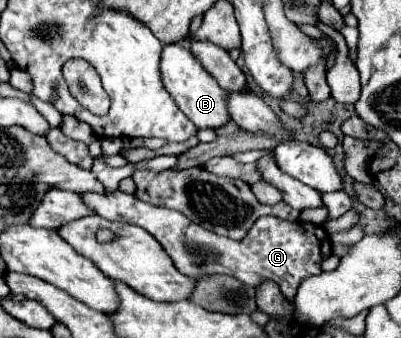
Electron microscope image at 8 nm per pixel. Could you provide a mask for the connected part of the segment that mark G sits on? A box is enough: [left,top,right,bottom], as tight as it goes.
[82,137,332,301]

